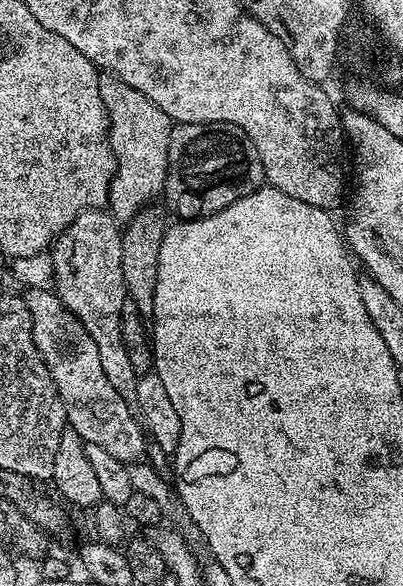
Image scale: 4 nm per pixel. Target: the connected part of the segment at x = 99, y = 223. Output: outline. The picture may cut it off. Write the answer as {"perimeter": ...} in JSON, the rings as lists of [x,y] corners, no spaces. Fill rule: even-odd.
{"perimeter":[[[104,209],[99,210],[84,210],[77,219],[70,224],[57,241],[51,247],[53,256],[53,285],[55,293],[61,299],[61,303],[66,306],[69,311],[83,324],[83,328],[87,328],[87,332],[91,336],[91,340],[95,340],[95,348],[99,348],[99,364],[103,364],[103,372],[107,372],[107,381],[111,383],[115,392],[119,392],[119,396],[123,396],[123,400],[130,408],[137,405],[137,379],[139,375],[135,372],[135,368],[131,368],[131,356],[127,356],[127,348],[123,340],[123,328],[121,327],[121,309],[123,304],[127,301],[127,293],[123,278],[123,248],[121,247],[122,227],[119,225],[116,218],[112,214],[106,212]]]}

